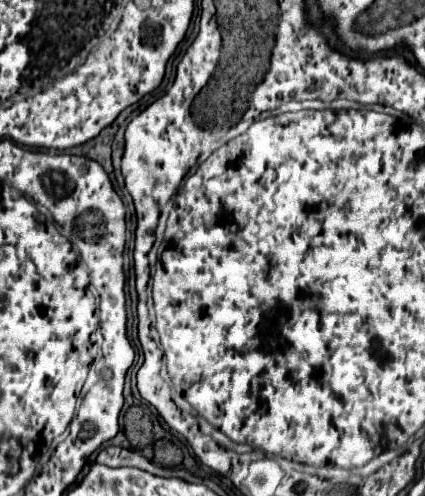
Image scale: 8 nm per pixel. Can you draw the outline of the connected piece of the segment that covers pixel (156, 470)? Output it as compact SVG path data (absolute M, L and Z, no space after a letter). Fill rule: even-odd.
M109 446L109 448L103 448L99 454L97 454L97 462L103 464L103 466L135 466L135 468L141 468L141 470L147 470L151 474L159 474L159 476L169 476L167 470L151 464L145 456L129 450L129 448L119 448L119 446Z

